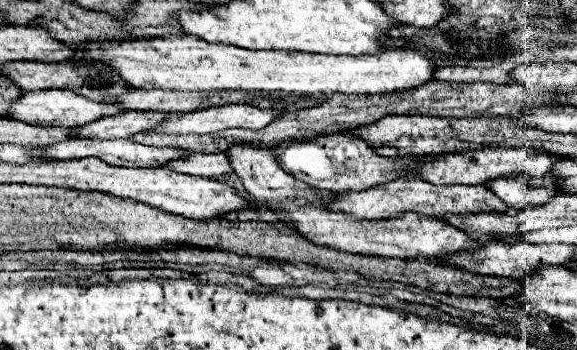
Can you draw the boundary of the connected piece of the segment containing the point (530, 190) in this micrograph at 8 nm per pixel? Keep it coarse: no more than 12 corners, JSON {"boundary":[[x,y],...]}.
{"boundary":[[518,174],[487,182],[517,210],[557,196],[553,178]]}

